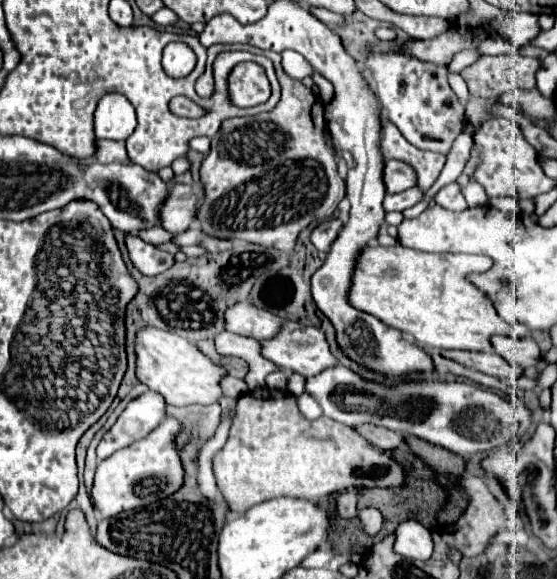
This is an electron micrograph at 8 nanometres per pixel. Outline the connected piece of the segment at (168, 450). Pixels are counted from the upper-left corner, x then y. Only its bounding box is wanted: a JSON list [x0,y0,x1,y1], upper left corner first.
[91,417,183,517]

